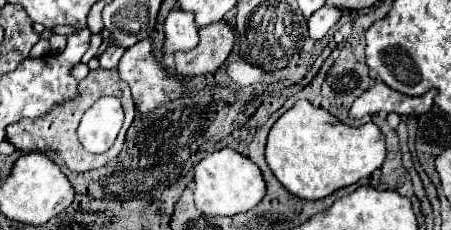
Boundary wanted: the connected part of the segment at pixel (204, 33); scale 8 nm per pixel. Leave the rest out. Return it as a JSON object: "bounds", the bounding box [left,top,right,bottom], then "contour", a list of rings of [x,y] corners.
{"bounds":[175,23,235,77],"contour":[[[213,23],[199,31],[199,43],[191,51],[175,53],[175,71],[183,77],[195,77],[217,71],[235,45],[235,33],[229,23]]]}

